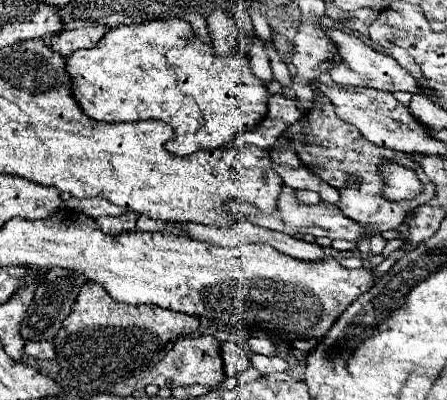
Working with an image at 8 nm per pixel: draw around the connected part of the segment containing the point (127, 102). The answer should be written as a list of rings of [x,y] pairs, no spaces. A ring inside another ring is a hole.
[[[152,19],[152,21],[144,21],[140,25],[118,25],[114,29],[110,29],[104,39],[92,47],[92,49],[80,49],[74,51],[68,59],[68,73],[72,77],[72,93],[76,97],[76,101],[80,103],[80,107],[84,109],[84,113],[96,121],[120,121],[120,123],[128,123],[128,121],[142,121],[142,119],[160,119],[166,121],[168,125],[174,127],[176,137],[172,141],[166,143],[166,149],[174,155],[190,155],[196,153],[200,149],[220,149],[224,147],[232,137],[236,137],[240,131],[248,131],[252,127],[256,127],[256,123],[260,123],[260,119],[264,119],[264,115],[268,113],[268,87],[266,83],[260,83],[260,79],[256,79],[256,75],[250,69],[250,59],[246,53],[240,53],[240,49],[236,47],[236,51],[232,55],[216,55],[214,47],[210,43],[204,43],[192,29],[192,25],[184,19]]]

